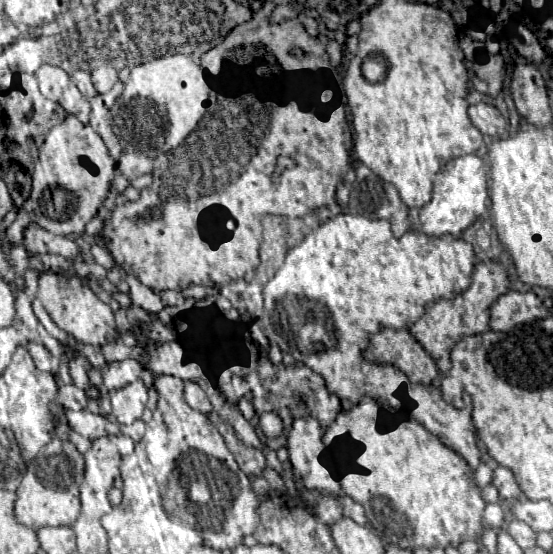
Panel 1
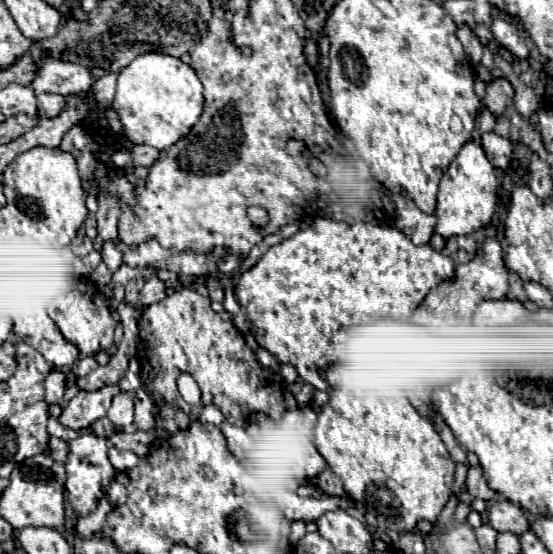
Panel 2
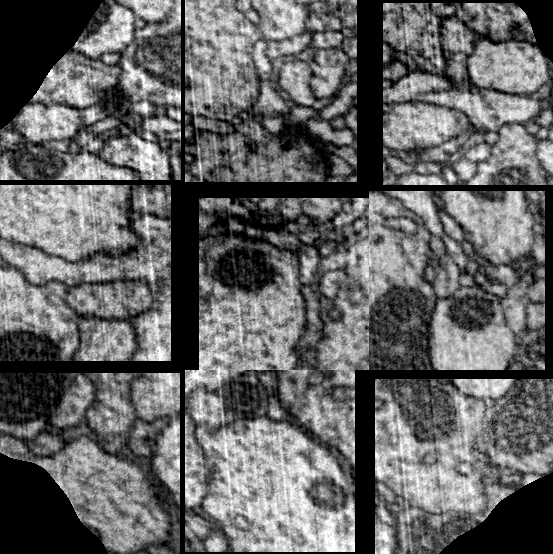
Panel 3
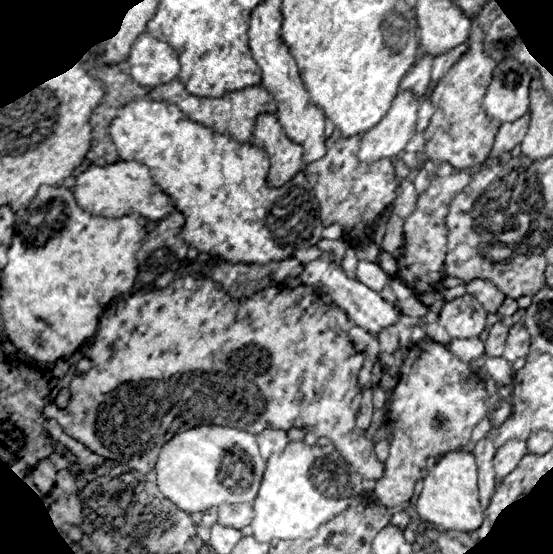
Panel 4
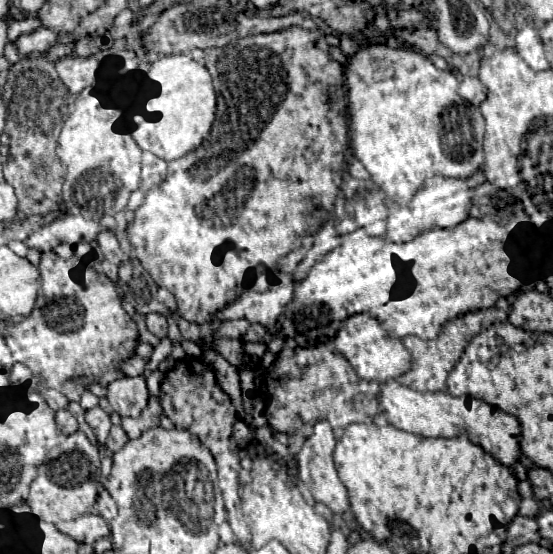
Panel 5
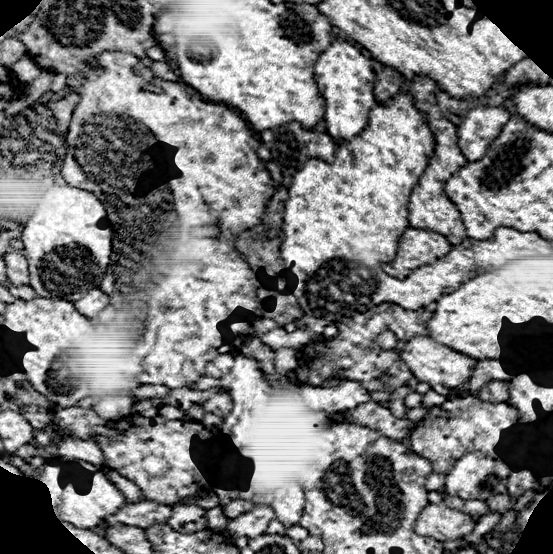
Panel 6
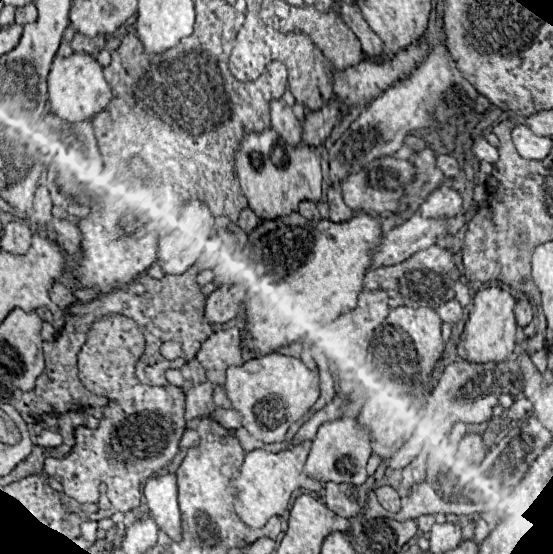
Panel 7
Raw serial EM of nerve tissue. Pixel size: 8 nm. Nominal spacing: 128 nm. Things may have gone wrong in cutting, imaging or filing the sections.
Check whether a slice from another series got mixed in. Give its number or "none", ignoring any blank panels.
7

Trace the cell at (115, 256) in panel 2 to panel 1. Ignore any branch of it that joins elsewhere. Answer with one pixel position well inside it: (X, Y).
(146, 298)

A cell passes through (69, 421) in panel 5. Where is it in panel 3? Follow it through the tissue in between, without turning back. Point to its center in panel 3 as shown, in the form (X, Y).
(295, 45)

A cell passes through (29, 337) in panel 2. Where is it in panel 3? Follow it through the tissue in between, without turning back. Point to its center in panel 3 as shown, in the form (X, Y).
(486, 109)

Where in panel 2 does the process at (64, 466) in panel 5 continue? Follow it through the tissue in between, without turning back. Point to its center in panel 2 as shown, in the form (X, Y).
(35, 499)

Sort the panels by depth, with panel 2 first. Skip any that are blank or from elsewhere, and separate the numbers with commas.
2, 3, 1, 6, 4, 5

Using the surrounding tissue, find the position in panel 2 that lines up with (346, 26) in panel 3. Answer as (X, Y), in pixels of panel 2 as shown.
(58, 415)

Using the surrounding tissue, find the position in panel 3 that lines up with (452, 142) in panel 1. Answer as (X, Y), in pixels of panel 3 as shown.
(218, 492)

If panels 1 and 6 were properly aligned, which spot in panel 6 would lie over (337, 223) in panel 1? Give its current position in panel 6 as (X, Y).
(287, 193)

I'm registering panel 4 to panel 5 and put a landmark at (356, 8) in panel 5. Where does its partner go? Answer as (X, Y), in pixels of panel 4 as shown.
(11, 389)

